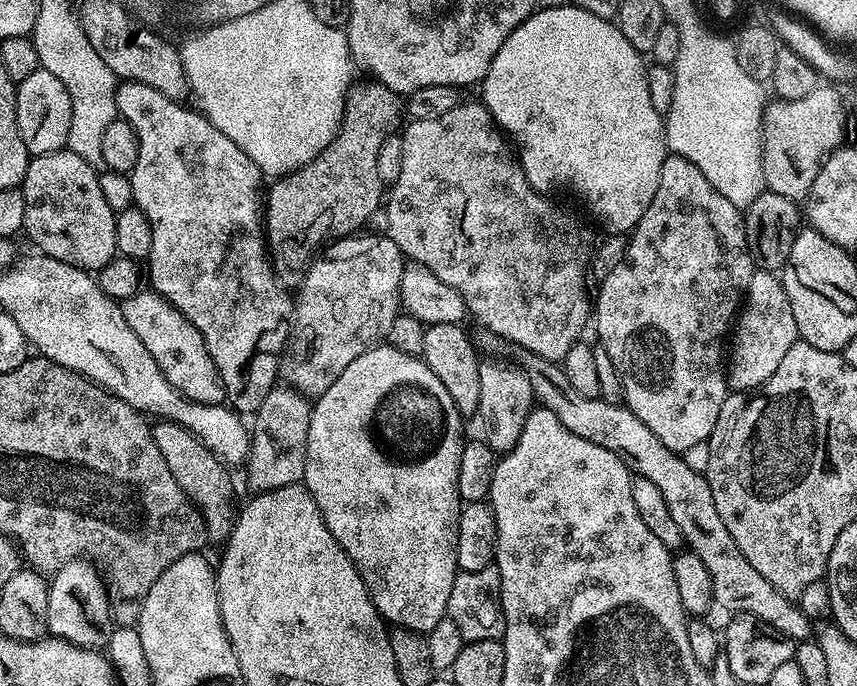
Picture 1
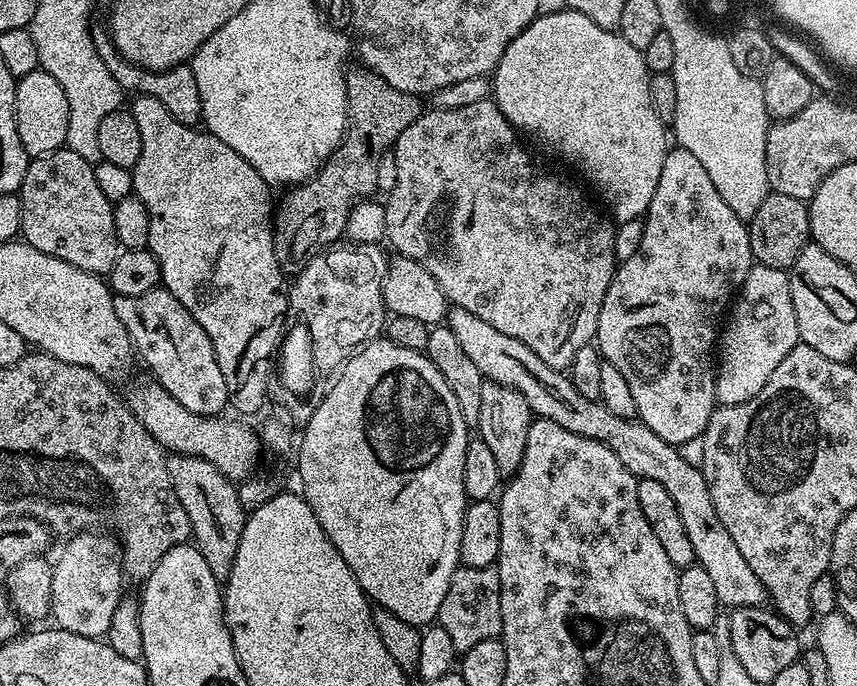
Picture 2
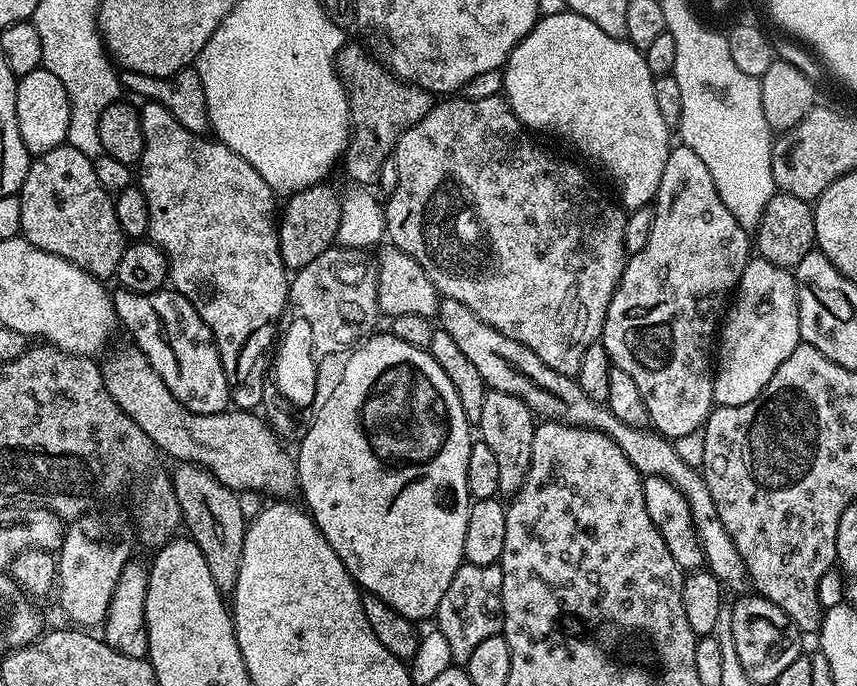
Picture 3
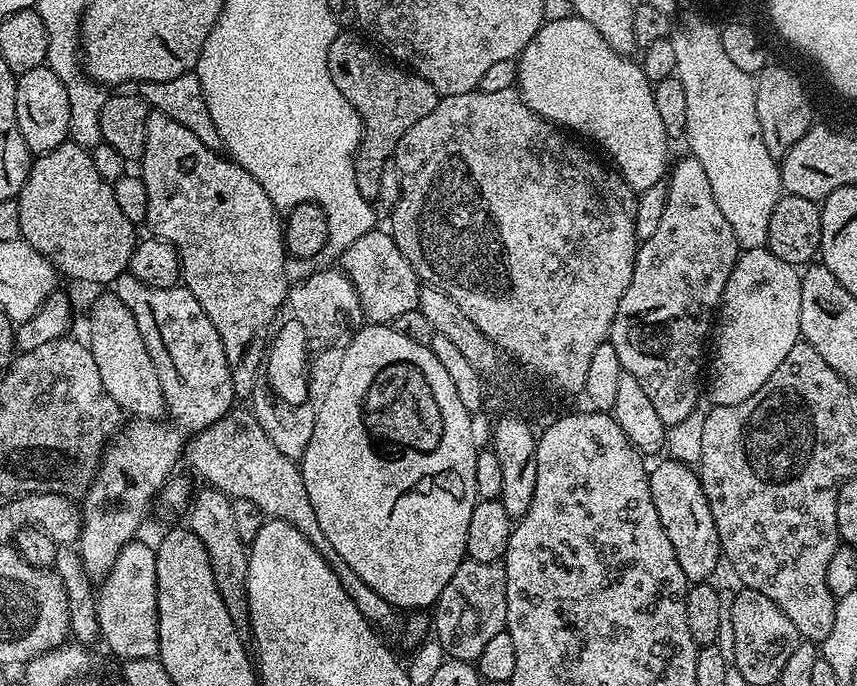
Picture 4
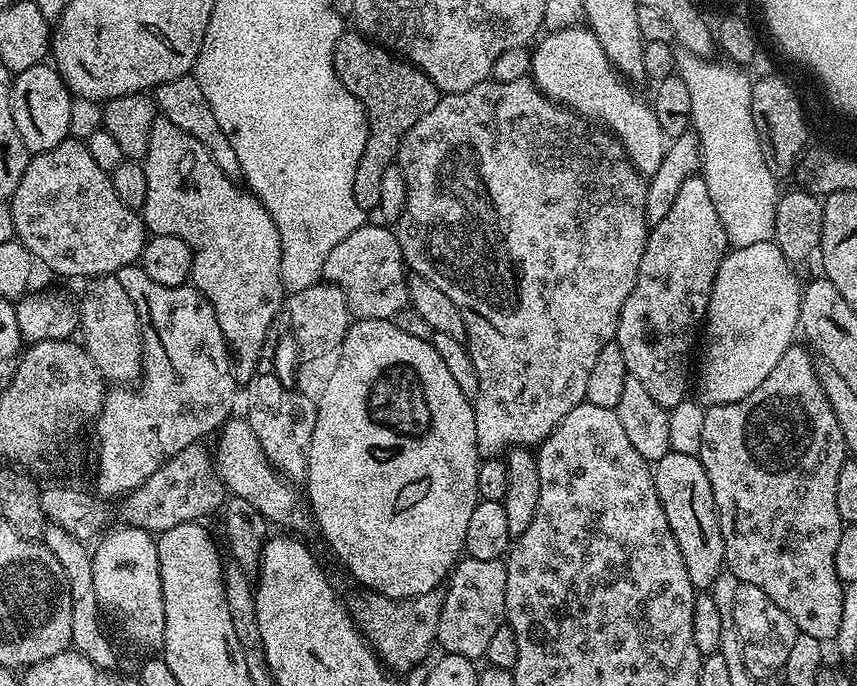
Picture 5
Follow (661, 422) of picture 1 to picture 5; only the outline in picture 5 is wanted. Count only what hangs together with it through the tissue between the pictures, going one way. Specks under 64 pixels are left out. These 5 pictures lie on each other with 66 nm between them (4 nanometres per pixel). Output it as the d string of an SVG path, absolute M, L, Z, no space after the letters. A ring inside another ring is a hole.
M703 175L686 178L666 218L650 228L646 250L642 254L642 266L638 266L634 290L630 290L630 298L626 298L622 306L614 341L622 350L622 358L626 358L628 375L638 378L638 382L646 386L650 398L654 398L658 406L673 408L689 395L688 363L692 360L692 343L695 340L697 343L698 333L708 314L718 266L729 251L726 230L722 230L722 218L718 218L718 210L714 210L714 202L710 198L710 186L706 186Z

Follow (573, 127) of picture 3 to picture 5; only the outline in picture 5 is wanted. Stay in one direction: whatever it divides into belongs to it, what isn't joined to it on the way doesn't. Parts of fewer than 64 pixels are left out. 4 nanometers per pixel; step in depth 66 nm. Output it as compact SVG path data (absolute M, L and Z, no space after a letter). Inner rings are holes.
M587 26L558 28L549 31L547 35L531 49L530 78L532 81L539 86L541 92L548 99L555 100L557 104L564 105L565 108L584 117L585 120L595 122L611 132L619 140L620 145L624 147L630 162L639 170L640 175L645 178L652 176L654 170L658 170L658 166L662 166L666 137L662 126L658 126L658 118L654 118L651 103L645 97L643 100L632 89L635 87L616 71L610 58L606 58L606 50L602 50L598 38L594 38L591 28Z

